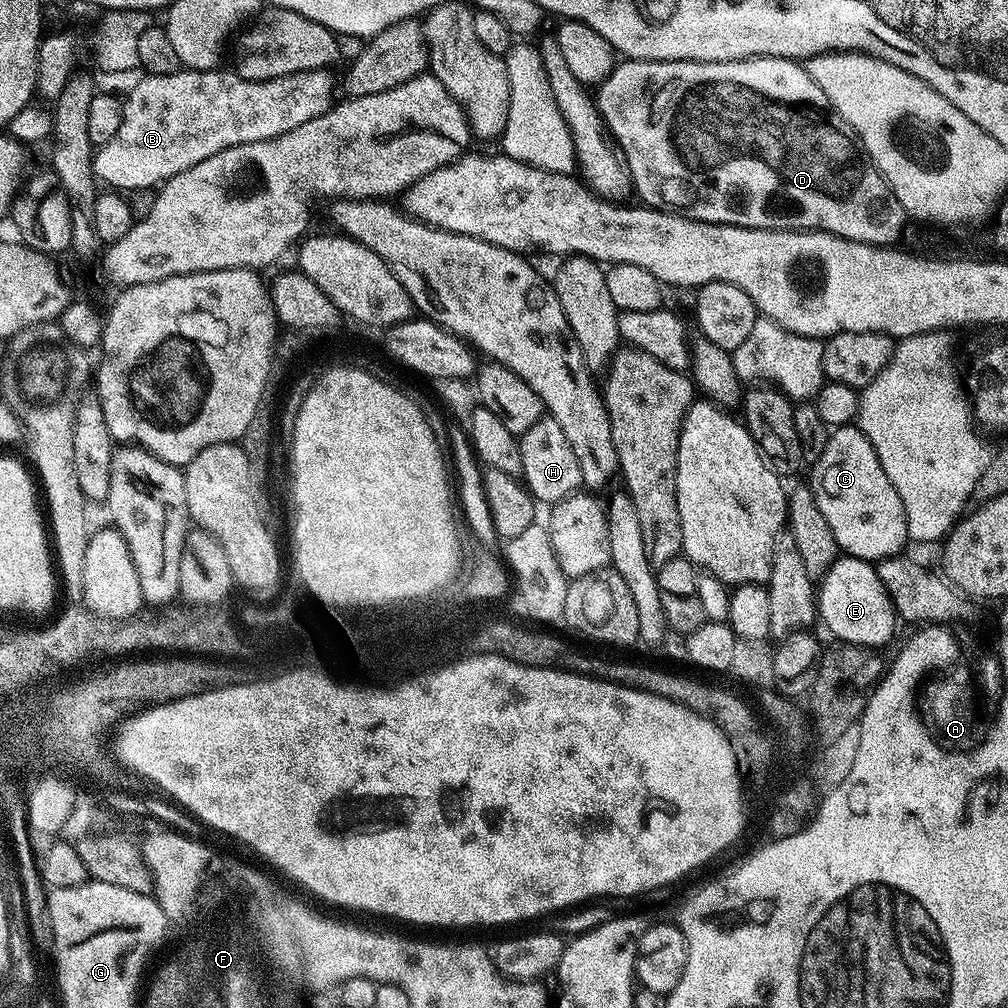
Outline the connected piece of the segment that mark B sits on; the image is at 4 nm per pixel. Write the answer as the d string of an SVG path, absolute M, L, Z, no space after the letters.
M181 70L161 76L141 75L128 100L126 96L123 101L124 113L118 134L95 149L92 169L97 181L112 190L155 189L174 174L182 174L182 170L190 170L190 166L206 162L206 158L210 158L210 154L218 154L218 150L259 140L272 140L292 132L302 126L302 122L310 122L310 118L318 118L330 107L328 95L332 92L332 76L328 70L295 72L262 82L242 78L234 70L220 71Z

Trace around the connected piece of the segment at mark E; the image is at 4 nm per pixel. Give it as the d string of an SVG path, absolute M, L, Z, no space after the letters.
M843 554L837 556L827 572L819 578L814 599L819 623L824 623L838 639L845 640L845 645L848 646L883 646L891 638L896 624L898 625L897 614L876 574L876 569L867 560Z

